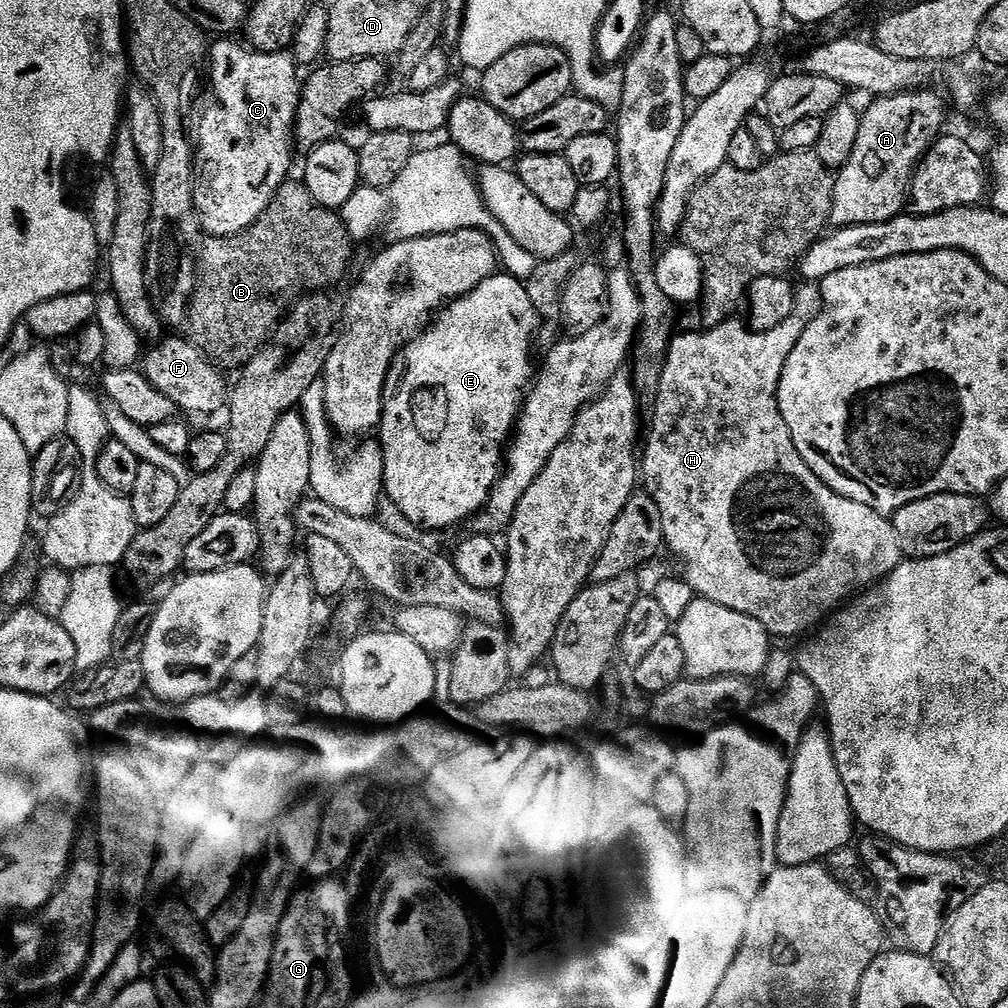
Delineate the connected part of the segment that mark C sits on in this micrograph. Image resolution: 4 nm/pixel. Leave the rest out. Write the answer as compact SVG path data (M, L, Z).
M216 38L210 44L210 64L212 60L212 96L216 101L200 116L200 125L194 128L194 206L200 211L200 223L208 236L233 236L245 232L249 226L261 216L273 198L276 191L289 179L288 171L292 168L292 152L294 153L294 129L296 127L296 111L300 101L302 87L302 72L291 51L260 52L247 43L239 44L236 38Z

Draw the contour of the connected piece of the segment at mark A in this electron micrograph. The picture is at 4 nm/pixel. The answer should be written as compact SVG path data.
M921 86L915 90L906 92L895 92L892 96L877 95L872 105L868 109L863 109L860 125L858 126L858 142L854 142L854 154L850 154L850 158L844 165L842 165L835 173L836 181L834 182L834 202L830 210L829 225L833 229L845 228L846 226L858 226L859 224L873 224L874 222L886 222L893 220L895 216L901 215L905 211L904 203L907 205L910 200L910 193L912 190L912 178L916 174L916 169L920 166L920 161L932 149L932 143L939 140L944 128L944 100L945 97L939 96L936 92L931 92L931 87Z

